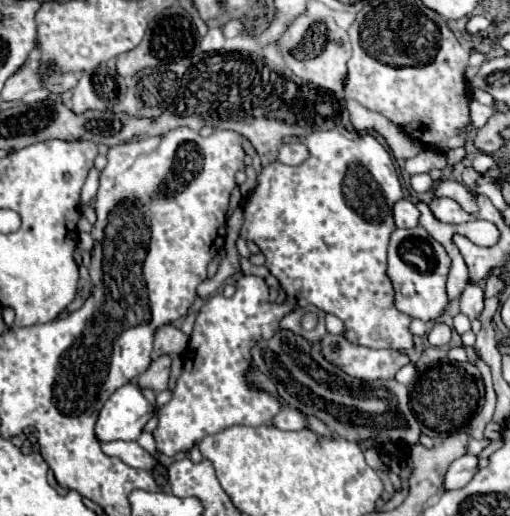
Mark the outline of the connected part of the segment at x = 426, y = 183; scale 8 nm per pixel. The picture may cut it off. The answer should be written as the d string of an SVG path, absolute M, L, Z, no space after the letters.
M421 173L421 175L411 175L411 187L417 191L417 193L423 193L423 191L429 191L433 187L433 181L427 173Z

